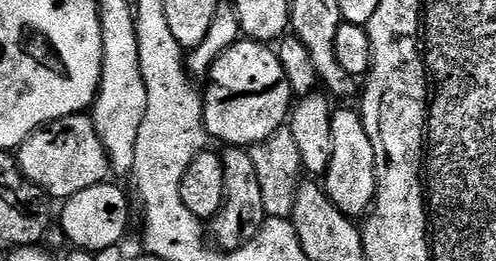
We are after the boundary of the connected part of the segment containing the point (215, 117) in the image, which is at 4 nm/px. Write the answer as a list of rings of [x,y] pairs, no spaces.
[[[251,40],[235,42],[208,67],[206,81],[208,87],[202,90],[204,123],[209,139],[217,138],[225,147],[254,147],[274,136],[276,129],[289,121],[294,95],[271,45]]]

